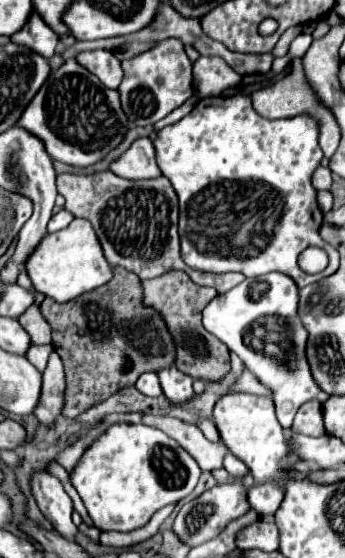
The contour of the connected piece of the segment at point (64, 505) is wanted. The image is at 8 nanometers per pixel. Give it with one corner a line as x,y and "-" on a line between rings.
42,471
32,477
32,493
38,501
40,511
54,525
54,529
60,535
74,539
78,535
78,527
72,523
74,505
62,483
54,475

